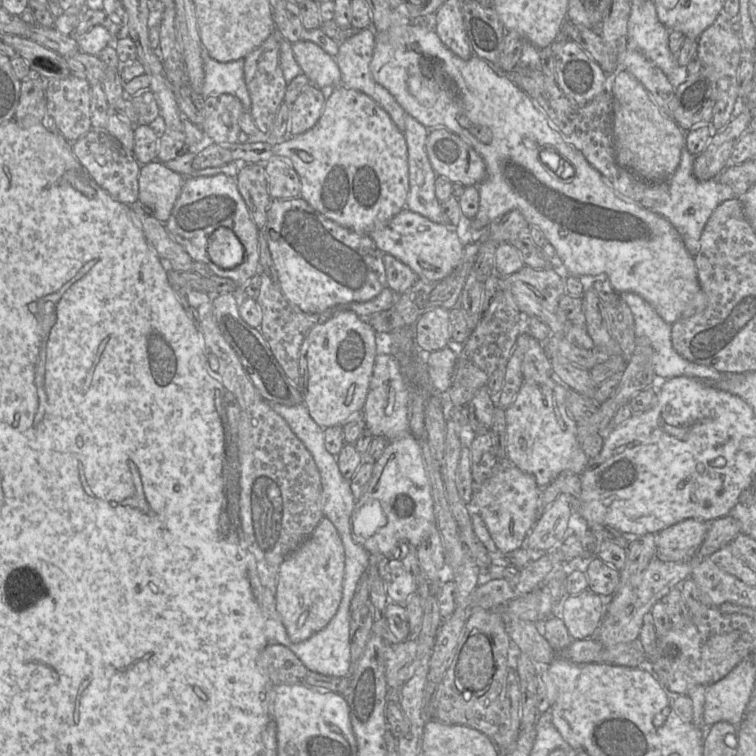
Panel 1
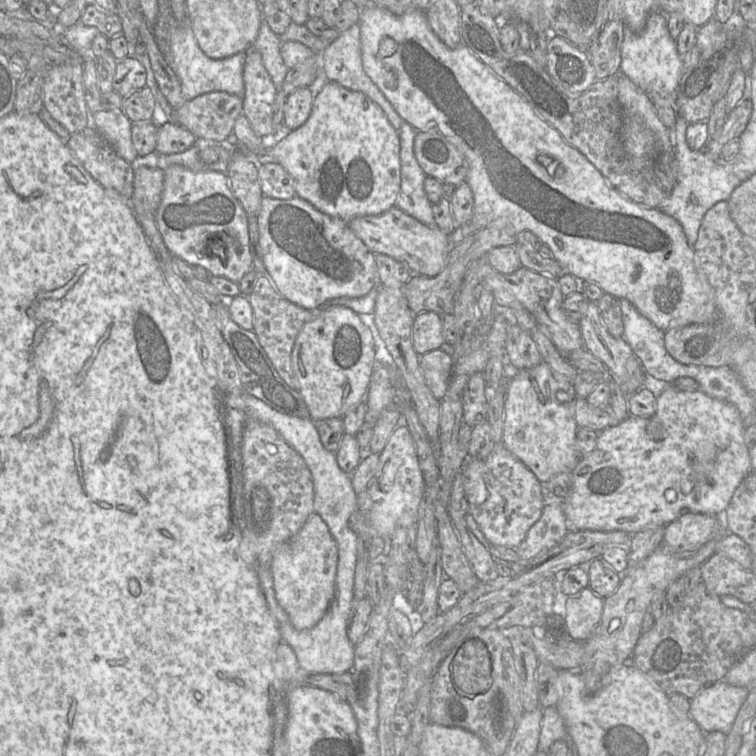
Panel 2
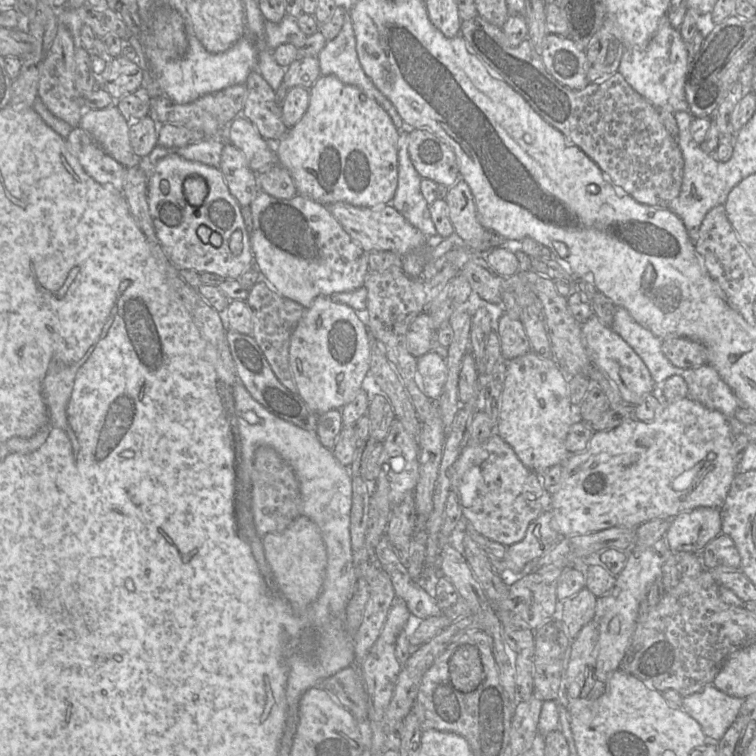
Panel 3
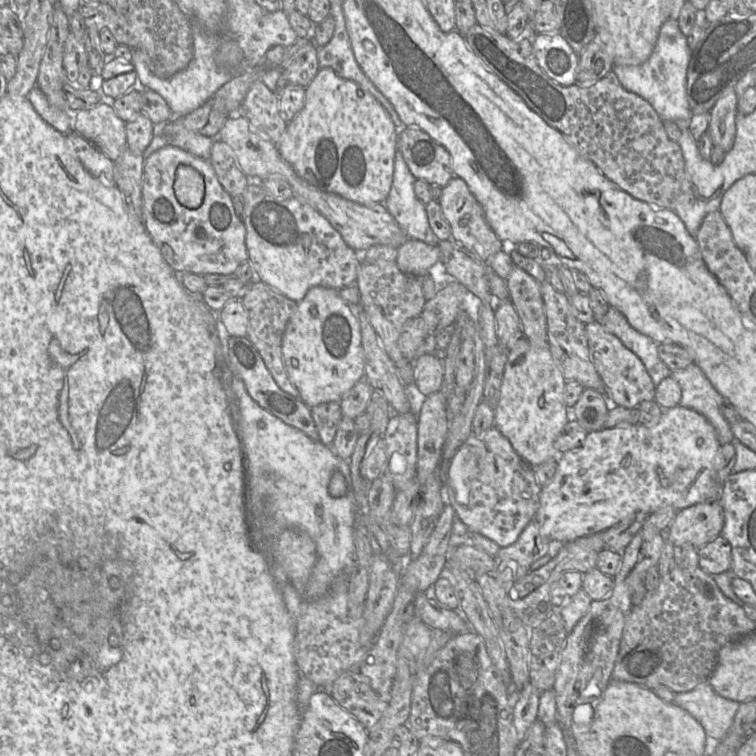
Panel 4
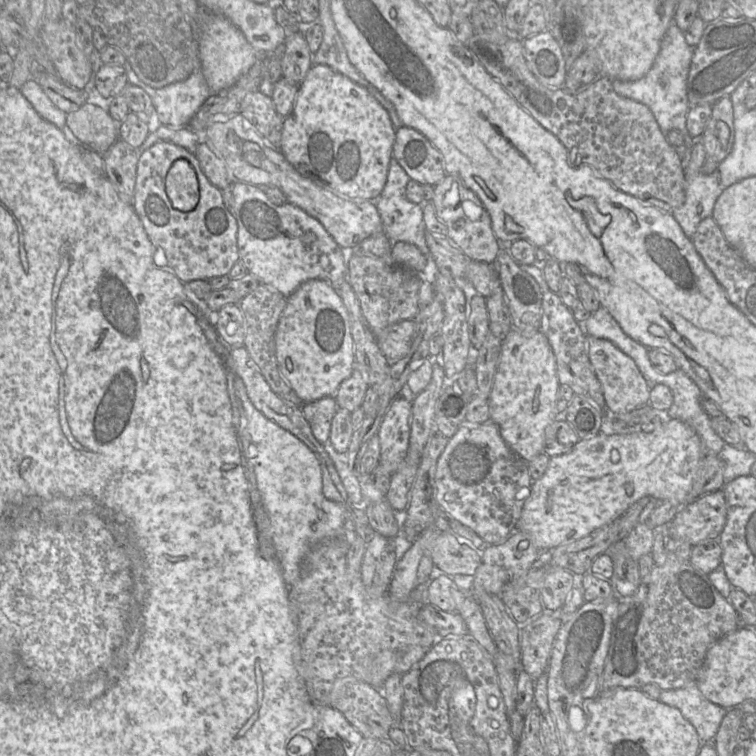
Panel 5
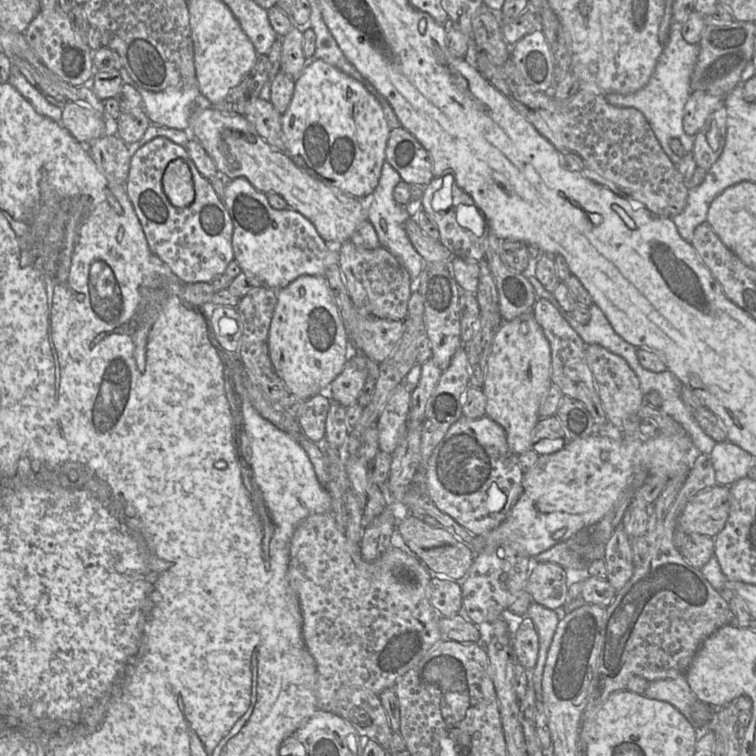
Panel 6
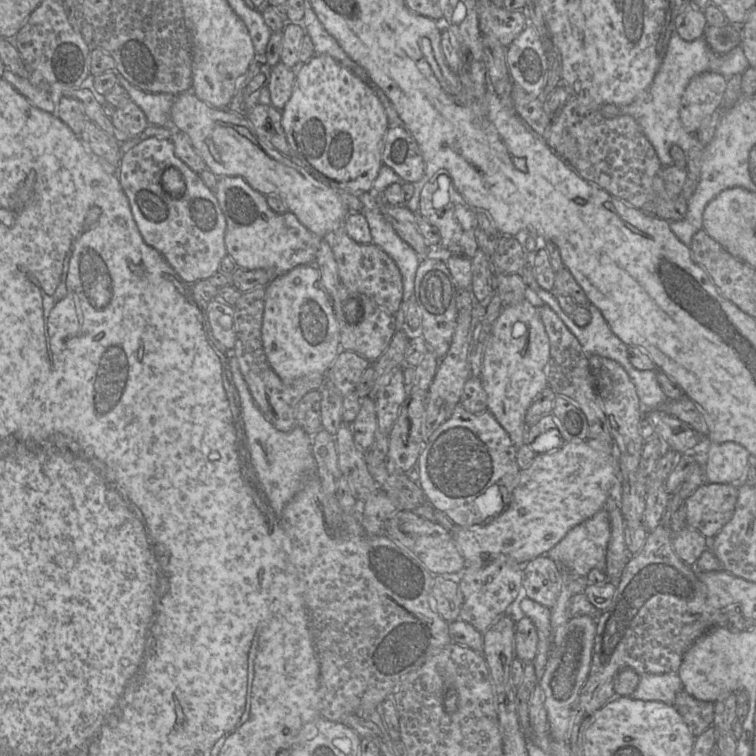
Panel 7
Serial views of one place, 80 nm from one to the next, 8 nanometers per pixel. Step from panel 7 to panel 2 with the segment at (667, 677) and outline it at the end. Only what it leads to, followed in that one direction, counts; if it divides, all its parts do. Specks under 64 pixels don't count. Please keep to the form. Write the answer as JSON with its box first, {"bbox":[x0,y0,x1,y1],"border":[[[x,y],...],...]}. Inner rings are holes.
{"bbox":[690,681,749,735],"border":[[[724,681],[715,682],[690,699],[690,717],[705,733],[720,731],[727,735],[749,691]]]}

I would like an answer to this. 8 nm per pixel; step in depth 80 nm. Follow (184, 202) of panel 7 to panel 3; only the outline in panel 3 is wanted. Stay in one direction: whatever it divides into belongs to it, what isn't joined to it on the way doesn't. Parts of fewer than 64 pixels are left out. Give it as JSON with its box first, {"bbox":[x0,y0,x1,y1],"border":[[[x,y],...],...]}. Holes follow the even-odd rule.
{"bbox":[147,154,254,279],"border":[[[176,154],[168,155],[157,163],[148,179],[147,203],[156,236],[168,259],[178,270],[191,269],[197,273],[217,274],[225,279],[238,279],[243,272],[254,265],[250,234],[245,226],[241,206],[230,193],[219,168],[190,161]],[[196,175],[205,180],[208,189],[200,206],[189,204],[183,192],[184,180]],[[202,225],[221,235],[222,244],[219,247],[200,239],[197,229]],[[235,231],[242,233],[240,255],[234,255],[229,247],[230,237]]]}

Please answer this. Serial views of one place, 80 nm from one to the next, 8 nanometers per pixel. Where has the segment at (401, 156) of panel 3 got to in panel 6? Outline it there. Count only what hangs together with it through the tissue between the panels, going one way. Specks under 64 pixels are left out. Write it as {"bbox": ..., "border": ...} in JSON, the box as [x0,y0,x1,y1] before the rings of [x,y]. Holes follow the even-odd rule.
{"bbox":[357,161,426,292],"border":[[[385,161],[375,190],[370,195],[357,199],[361,201],[366,219],[376,230],[380,246],[386,248],[406,268],[412,282],[411,290],[415,292],[418,290],[418,276],[420,276],[426,261],[416,251],[405,230],[406,221],[415,216],[411,215],[407,206],[398,204],[393,196],[395,186],[401,181],[399,173]]]}

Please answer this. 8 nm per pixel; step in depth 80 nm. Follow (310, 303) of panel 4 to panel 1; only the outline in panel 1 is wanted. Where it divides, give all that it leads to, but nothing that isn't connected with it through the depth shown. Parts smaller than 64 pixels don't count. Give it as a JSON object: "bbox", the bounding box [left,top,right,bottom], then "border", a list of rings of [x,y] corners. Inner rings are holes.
{"bbox":[299,310,376,429],"border":[[[341,310],[324,323],[314,325],[307,333],[299,353],[303,403],[311,418],[323,429],[343,426],[352,416],[363,411],[376,357],[376,331],[350,310]]]}

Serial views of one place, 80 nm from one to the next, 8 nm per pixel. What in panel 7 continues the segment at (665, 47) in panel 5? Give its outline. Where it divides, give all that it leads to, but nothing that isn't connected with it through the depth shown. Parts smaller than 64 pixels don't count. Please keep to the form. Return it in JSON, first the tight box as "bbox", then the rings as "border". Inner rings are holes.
{"bbox":[600,29,749,166],"border":[[[674,29],[667,52],[647,90],[629,105],[619,107],[614,104],[604,104],[600,107],[600,112],[605,118],[614,118],[620,115],[633,117],[653,146],[662,166],[675,166],[670,155],[670,148],[673,145],[679,146],[685,152],[687,159],[687,152],[697,142],[695,134],[686,132],[680,120],[681,98],[690,80],[702,72],[717,73],[729,79],[734,75],[743,74],[749,66],[740,46],[726,54],[718,54],[710,48],[704,36],[687,42]]]}

